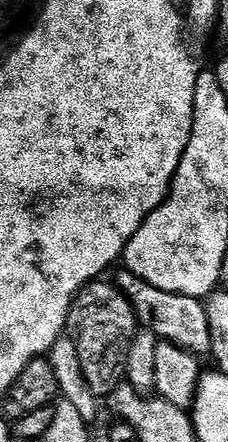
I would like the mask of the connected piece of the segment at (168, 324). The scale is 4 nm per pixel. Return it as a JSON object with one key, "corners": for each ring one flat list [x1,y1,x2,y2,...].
{"corners":[[127,268,117,269,116,272,114,284,123,292,126,300,134,308,137,323,143,329,149,330,161,342,169,342,191,354,211,355,210,322,201,299,182,296,174,292,162,292,162,288,154,288,154,284,146,284,146,280,134,276]]}

